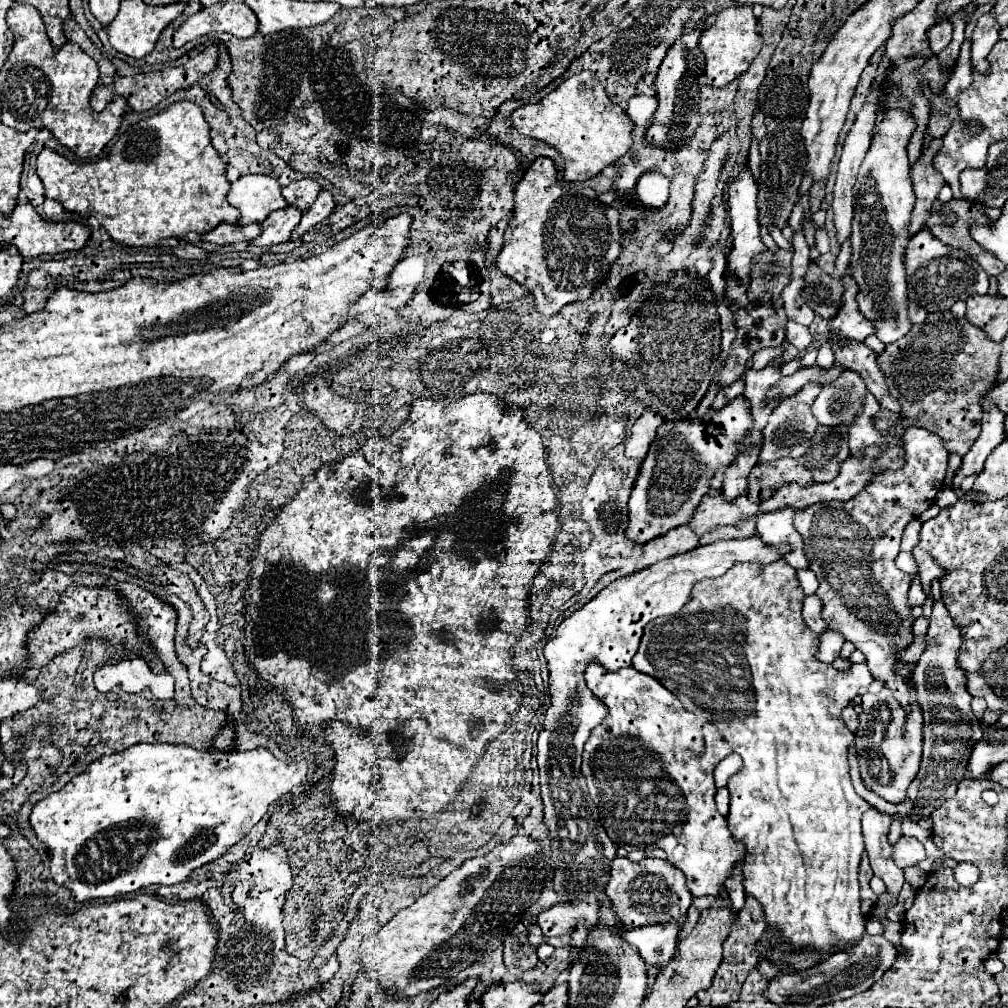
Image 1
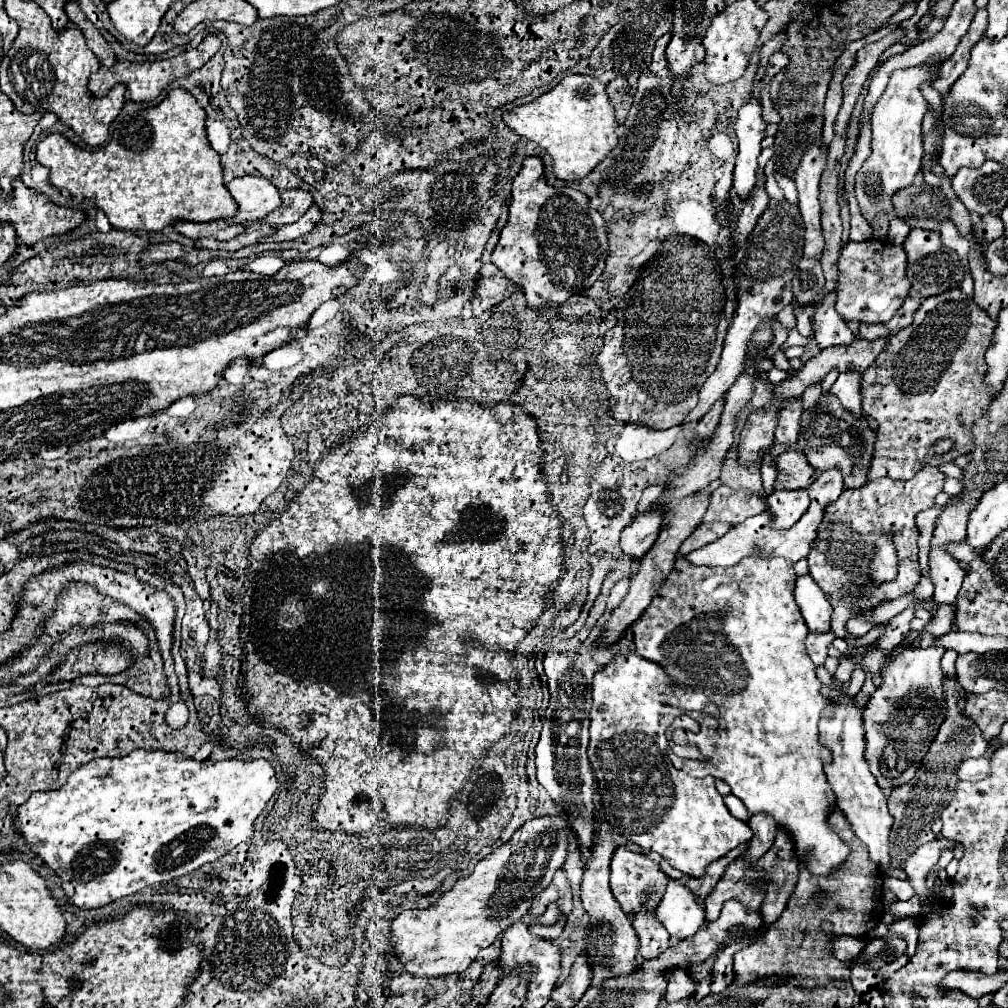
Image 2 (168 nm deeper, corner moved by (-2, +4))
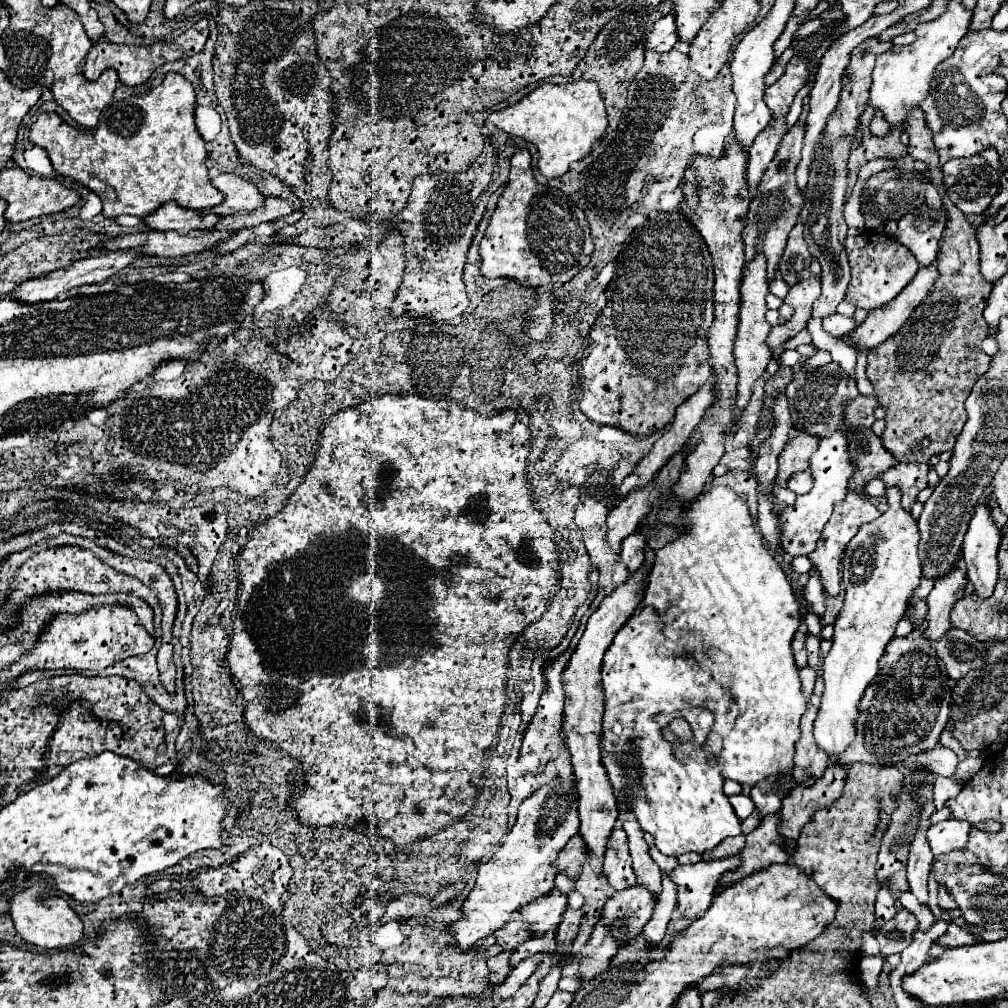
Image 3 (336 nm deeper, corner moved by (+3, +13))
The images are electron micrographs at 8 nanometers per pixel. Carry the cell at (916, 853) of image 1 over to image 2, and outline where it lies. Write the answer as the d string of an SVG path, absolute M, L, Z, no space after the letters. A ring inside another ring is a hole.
M932 840L924 846L920 846L906 862L906 874L908 874L908 880L914 888L916 894L922 894L928 890L928 880L926 880L926 874L930 872L930 868L938 862L938 856L940 856L940 850L942 848L954 848L954 842L952 840Z

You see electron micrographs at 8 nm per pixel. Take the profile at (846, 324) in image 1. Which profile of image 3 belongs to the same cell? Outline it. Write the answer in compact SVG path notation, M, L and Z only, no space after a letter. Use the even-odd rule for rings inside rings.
M863 233L859 237L847 237L845 253L851 265L851 281L845 299L857 309L865 311L873 311L895 299L919 269L915 255L907 247L897 243L893 237L881 233Z

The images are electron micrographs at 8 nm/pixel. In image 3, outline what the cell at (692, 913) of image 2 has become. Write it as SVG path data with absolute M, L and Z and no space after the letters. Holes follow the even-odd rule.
M727 857L717 861L701 861L695 865L679 865L671 879L677 883L679 911L687 917L699 917L711 905L717 889L721 889L721 877L727 871L741 867L739 857Z

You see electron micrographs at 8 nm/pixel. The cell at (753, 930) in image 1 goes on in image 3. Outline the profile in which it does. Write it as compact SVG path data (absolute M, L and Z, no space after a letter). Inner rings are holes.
M829 765L823 777L813 787L793 787L789 795L783 799L781 807L781 835L791 845L799 837L807 819L811 819L813 811L827 807L843 793L847 781L847 765Z

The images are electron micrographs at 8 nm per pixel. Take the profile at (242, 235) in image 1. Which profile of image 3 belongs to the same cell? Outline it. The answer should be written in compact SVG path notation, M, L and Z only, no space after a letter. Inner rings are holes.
M163 203L159 209L143 217L145 225L153 231L177 231L187 235L193 229L203 229L203 215L191 209L181 209L175 203Z

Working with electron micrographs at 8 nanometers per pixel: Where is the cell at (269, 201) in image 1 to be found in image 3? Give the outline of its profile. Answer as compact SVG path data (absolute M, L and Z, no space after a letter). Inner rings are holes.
M223 173L223 175L215 177L215 179L211 179L211 185L217 187L225 195L223 203L219 203L217 207L211 209L211 213L219 215L219 217L233 215L233 213L245 211L245 209L253 211L253 209L261 207L263 199L265 199L253 183L237 177L237 175Z

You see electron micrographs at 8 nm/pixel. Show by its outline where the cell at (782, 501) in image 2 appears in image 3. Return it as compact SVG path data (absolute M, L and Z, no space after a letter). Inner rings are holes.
M807 469L807 471L801 471L801 473L793 473L787 487L789 487L791 491L795 491L797 495L807 493L807 491L813 487L813 475L811 475L811 471Z

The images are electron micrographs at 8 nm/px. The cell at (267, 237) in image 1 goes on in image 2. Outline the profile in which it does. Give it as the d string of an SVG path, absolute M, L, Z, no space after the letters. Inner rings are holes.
M254 222L250 224L240 236L232 238L230 242L220 242L220 240L214 240L214 238L202 238L198 240L198 248L212 248L212 250L228 250L228 252L234 252L234 250L240 250L244 246L252 246L256 242L260 242L262 238L274 234L276 228L268 222Z

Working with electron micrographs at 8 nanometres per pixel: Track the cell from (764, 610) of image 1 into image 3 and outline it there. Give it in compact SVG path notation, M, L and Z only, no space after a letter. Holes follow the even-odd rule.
M707 487L707 489L703 489L687 507L683 507L683 513L685 513L685 519L687 519L687 529L683 531L683 535L679 535L677 539L669 541L665 547L655 551L655 563L653 563L653 569L651 569L651 575L649 575L649 585L645 589L647 593L643 597L643 603L655 607L663 615L663 619L667 623L665 625L665 637L675 641L677 645L681 645L687 651L687 655L693 655L701 665L705 665L713 673L713 677L717 677L717 681L721 685L729 685L731 693L737 699L739 715L737 715L735 727L731 729L731 733L723 741L721 759L717 759L719 765L723 767L725 779L733 779L737 783L747 783L747 785L753 787L761 779L779 777L781 773L789 773L781 781L781 789L793 789L793 777L791 777L791 771L793 771L793 747L795 747L795 741L801 737L799 719L805 713L805 705L807 705L803 695L801 695L801 681L799 681L799 673L797 673L799 669L793 663L793 653L791 653L791 639L793 639L795 631L801 625L799 605L795 601L795 595L791 591L791 585L789 585L781 565L767 551L767 547L765 547L765 543L761 539L761 533L755 529L755 521L749 515L747 503L731 487Z

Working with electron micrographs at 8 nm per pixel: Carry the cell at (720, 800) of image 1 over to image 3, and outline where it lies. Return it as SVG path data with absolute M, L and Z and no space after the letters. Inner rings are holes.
M731 795L729 801L731 801L731 805L733 805L735 815L737 815L741 821L747 819L747 817L753 813L753 809L755 809L755 805L751 803L751 799L749 799L747 795Z

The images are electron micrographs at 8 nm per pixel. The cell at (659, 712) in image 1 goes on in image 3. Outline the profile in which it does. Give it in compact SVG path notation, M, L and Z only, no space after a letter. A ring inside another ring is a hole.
M641 607L637 615L633 615L621 629L619 633L615 635L611 647L607 649L605 653L605 659L603 659L603 671L601 671L601 677L603 677L603 691L605 691L605 711L603 711L603 737L601 737L601 757L603 757L603 765L607 769L607 775L611 779L611 785L613 785L613 793L617 795L617 805L619 809L629 809L635 813L639 825L643 831L649 831L655 835L655 843L657 843L657 849L665 855L681 855L681 853L687 853L687 851L697 851L697 853L705 853L713 847L717 847L725 837L729 835L739 835L741 833L741 821L737 819L737 815L733 813L733 807L729 803L729 797L723 793L723 781L725 777L721 775L721 767L717 765L715 757L719 756L722 751L723 734L731 731L731 727L734 726L735 719L739 713L737 703L731 695L729 689L721 687L713 677L711 677L711 671L707 667L701 667L693 657L685 657L685 651L681 647L677 647L675 643L667 641L667 637L663 635L663 619L661 615L657 615L657 611L653 607ZM691 707L699 707L699 709L708 709L715 715L715 722L709 732L703 748L693 755L695 759L689 761L689 763L681 763L673 757L673 743L667 743L665 739L665 727L669 725L669 715L671 711L679 711L679 709L691 709Z

